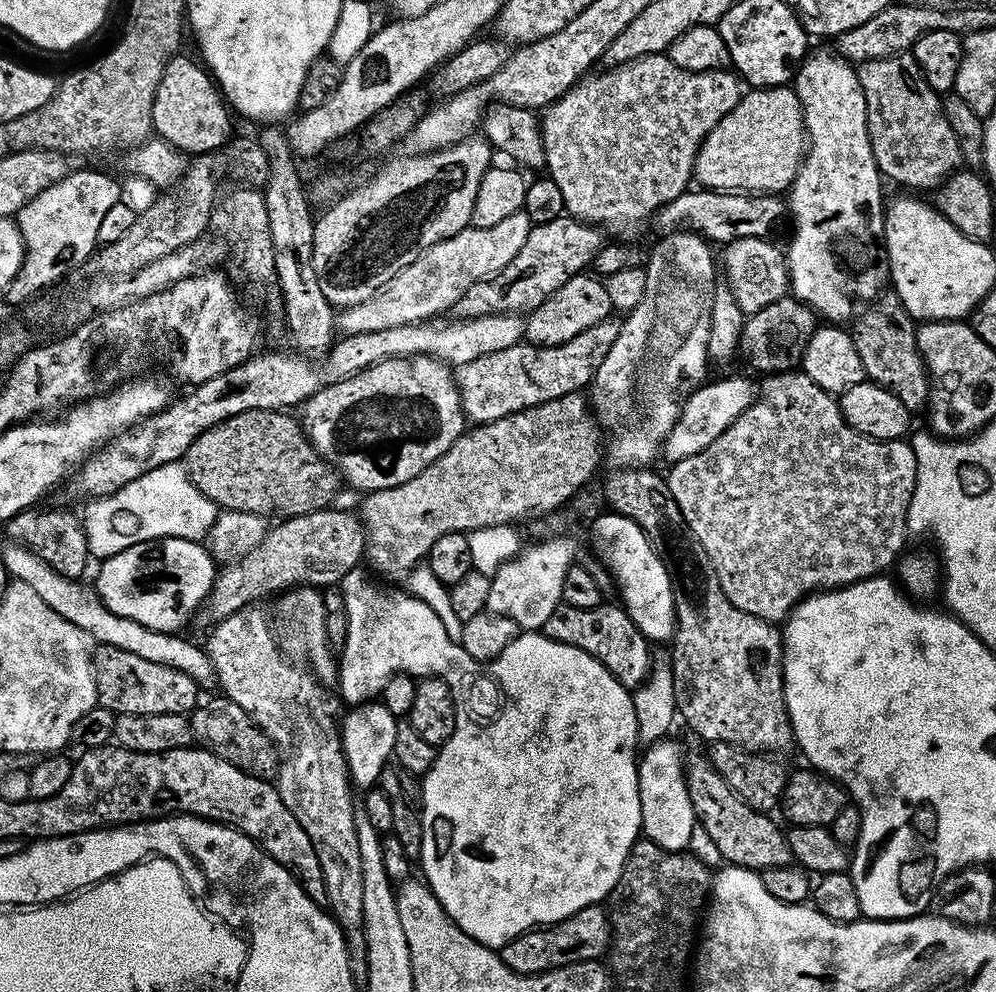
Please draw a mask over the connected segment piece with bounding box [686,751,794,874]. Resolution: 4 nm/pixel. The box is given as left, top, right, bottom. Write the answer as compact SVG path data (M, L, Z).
M689 751L686 756L686 771L688 774L690 802L694 802L694 814L699 827L702 832L705 832L712 839L713 846L728 859L727 863L729 865L738 868L749 868L751 872L759 872L761 874L771 868L793 867L792 851L788 845L785 829L780 829L772 821L773 817L771 815L755 812L745 800L738 798L734 794L734 790L726 782L726 778L722 778L722 774L718 774L718 770L712 765L711 759L705 753L703 756L700 752Z

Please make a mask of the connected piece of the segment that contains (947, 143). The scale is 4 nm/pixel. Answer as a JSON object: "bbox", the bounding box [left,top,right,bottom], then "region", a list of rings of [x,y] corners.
{"bbox":[858,54,961,192],"region":[[[897,54],[885,60],[872,60],[858,68],[860,88],[868,107],[868,133],[874,150],[876,165],[889,181],[901,184],[904,188],[921,188],[928,192],[939,189],[961,167],[960,143],[944,113],[944,101],[930,83],[929,77],[922,74],[916,56]]]}

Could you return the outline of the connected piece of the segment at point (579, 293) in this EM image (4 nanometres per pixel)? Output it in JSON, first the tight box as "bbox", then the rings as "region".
{"bbox":[526,274,613,348],"region":[[[581,274],[566,282],[566,286],[555,292],[541,308],[533,308],[527,317],[526,328],[529,333],[536,332],[534,343],[537,348],[553,348],[578,338],[578,334],[586,334],[586,330],[594,330],[594,326],[610,319],[613,312],[605,281],[592,274]]]}

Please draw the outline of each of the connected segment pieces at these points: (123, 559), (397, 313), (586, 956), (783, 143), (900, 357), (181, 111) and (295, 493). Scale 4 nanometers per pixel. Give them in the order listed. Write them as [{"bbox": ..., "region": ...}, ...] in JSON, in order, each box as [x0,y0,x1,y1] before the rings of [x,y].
[{"bbox":[94,538,218,633],"region":[[[182,538],[151,540],[134,546],[130,550],[111,556],[99,565],[100,573],[94,579],[94,587],[102,602],[109,610],[131,622],[141,623],[152,631],[179,633],[188,624],[188,619],[195,617],[204,607],[218,579],[218,565],[212,559],[212,553],[203,543]]]},{"bbox":[338,211,534,336],"region":[[[523,211],[506,218],[501,225],[470,227],[454,238],[442,241],[438,246],[426,250],[394,282],[390,282],[374,298],[353,308],[343,309],[338,316],[338,328],[344,336],[374,334],[378,330],[394,330],[398,326],[432,322],[443,312],[457,307],[466,290],[478,281],[489,279],[510,264],[522,252],[534,225]]]},{"bbox":[502,904,612,976],"region":[[[595,904],[560,924],[518,937],[502,949],[502,955],[506,966],[510,966],[510,970],[514,970],[519,976],[545,976],[548,972],[556,972],[560,968],[569,968],[575,964],[603,961],[611,953],[612,937],[609,909]]]},{"bbox":[694,86,810,194],"region":[[[785,86],[749,93],[729,116],[718,122],[700,148],[694,180],[701,189],[733,194],[784,194],[800,173],[810,141],[804,126],[804,107],[795,91]]]},{"bbox":[854,295,932,413],"region":[[[888,295],[871,305],[865,316],[863,313],[859,317],[854,328],[858,355],[871,383],[890,390],[890,394],[894,394],[894,398],[898,398],[908,412],[923,413],[932,398],[932,382],[918,350],[918,324],[895,295]]]},{"bbox":[152,54,233,154],"region":[[[179,54],[172,57],[162,74],[152,115],[155,135],[189,154],[219,153],[233,139],[233,113],[215,79],[199,63],[196,65],[184,56]]]},{"bbox":[188,410,337,518],"region":[[[254,410],[214,426],[190,446],[188,477],[220,510],[281,512],[281,517],[291,518],[327,509],[336,496],[337,473],[317,457],[303,427],[288,416],[283,411]]]}]

